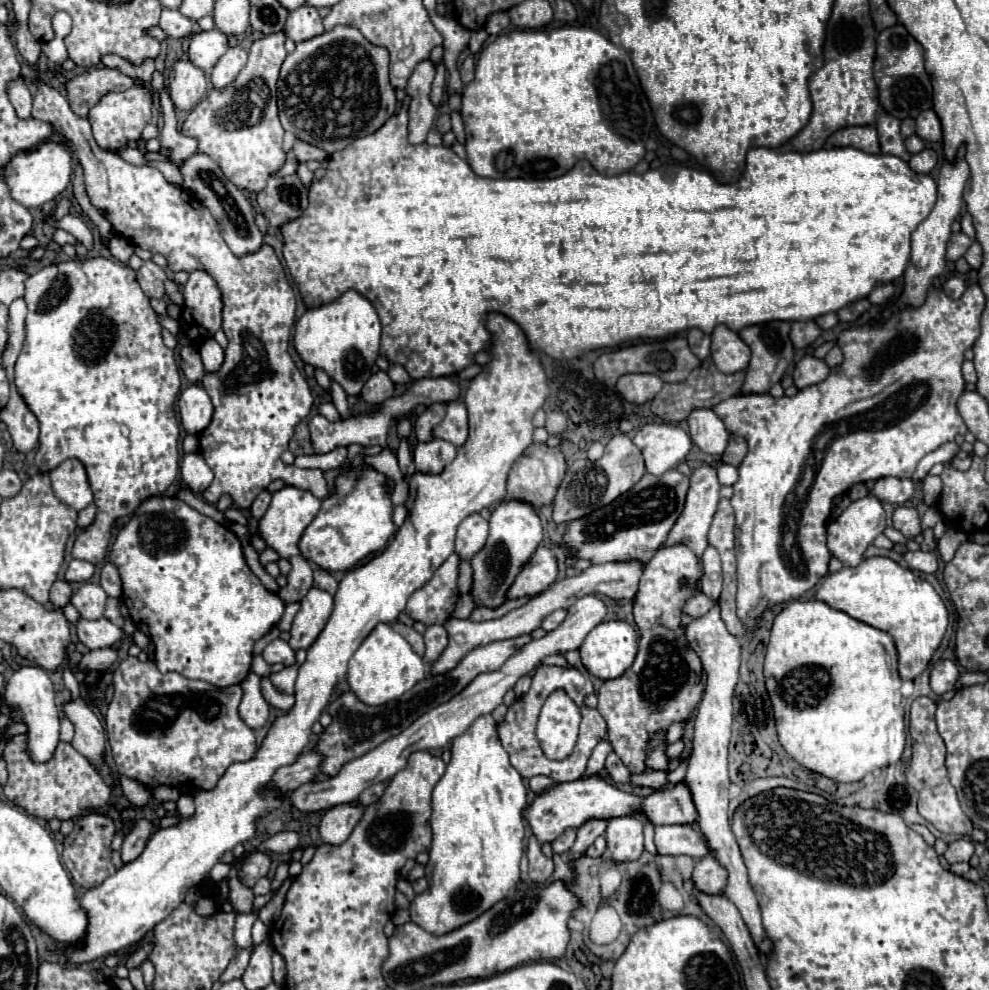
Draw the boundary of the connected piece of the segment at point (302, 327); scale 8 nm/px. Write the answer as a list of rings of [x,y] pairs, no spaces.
[[[347,290],[335,302],[321,308],[307,310],[295,324],[293,346],[305,364],[321,368],[329,374],[331,380],[343,386],[347,396],[357,396],[371,376],[371,368],[377,360],[381,338],[379,316],[359,292]]]

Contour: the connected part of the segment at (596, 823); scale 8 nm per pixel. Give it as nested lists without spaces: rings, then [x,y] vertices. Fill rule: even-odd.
[[[591,818],[591,820],[583,822],[577,828],[577,840],[571,848],[571,852],[573,852],[571,856],[583,856],[585,848],[589,848],[589,844],[593,844],[593,840],[605,832],[607,824],[609,824],[609,820],[605,820],[605,818]]]

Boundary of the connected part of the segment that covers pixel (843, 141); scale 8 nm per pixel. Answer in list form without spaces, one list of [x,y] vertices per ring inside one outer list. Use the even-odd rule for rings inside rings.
[[[875,126],[841,128],[827,138],[827,146],[853,146],[869,154],[879,154],[879,140]]]

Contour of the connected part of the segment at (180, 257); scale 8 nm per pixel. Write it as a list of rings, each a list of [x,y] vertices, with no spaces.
[[[45,82],[37,86],[33,118],[51,124],[59,136],[65,136],[75,146],[85,170],[87,196],[99,214],[111,222],[113,234],[153,254],[163,254],[173,272],[207,270],[221,288],[223,330],[229,346],[225,348],[223,366],[203,376],[203,388],[215,406],[211,424],[199,436],[201,454],[215,472],[215,480],[203,492],[203,498],[215,504],[227,492],[239,508],[247,510],[257,494],[277,478],[285,484],[311,490],[321,500],[329,498],[331,492],[321,470],[301,470],[281,462],[281,452],[287,450],[295,424],[311,410],[313,394],[287,352],[297,304],[273,248],[263,244],[259,252],[237,258],[225,244],[219,224],[197,198],[169,184],[157,168],[135,166],[115,152],[101,150],[93,140],[89,120],[77,116],[65,96]]]

